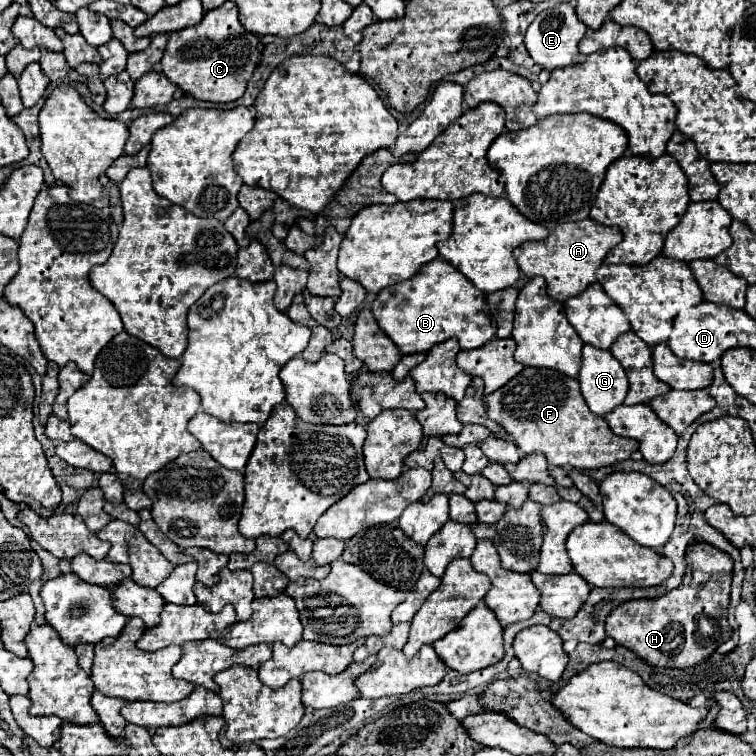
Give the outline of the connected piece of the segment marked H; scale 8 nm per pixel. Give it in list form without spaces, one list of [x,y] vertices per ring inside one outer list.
[[[705,542],[689,546],[687,572],[681,584],[659,598],[629,600],[617,606],[607,618],[607,636],[641,656],[651,666],[691,668],[701,664],[731,636],[731,626],[727,622],[731,570],[733,560],[729,554]]]

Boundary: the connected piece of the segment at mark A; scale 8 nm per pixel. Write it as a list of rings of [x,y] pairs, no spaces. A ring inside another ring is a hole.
[[[591,218],[581,222],[567,222],[557,226],[545,240],[525,242],[515,248],[519,268],[529,276],[543,276],[547,280],[549,296],[557,302],[565,302],[581,294],[589,284],[597,282],[597,268],[603,264],[607,252],[621,242],[621,230],[617,226],[597,224]]]

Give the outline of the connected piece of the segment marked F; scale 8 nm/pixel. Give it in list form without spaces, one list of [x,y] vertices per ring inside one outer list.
[[[523,368],[501,390],[485,396],[487,416],[511,434],[523,454],[543,452],[547,462],[561,468],[603,468],[627,460],[639,442],[611,432],[605,418],[593,414],[585,404],[579,382],[549,368]]]

